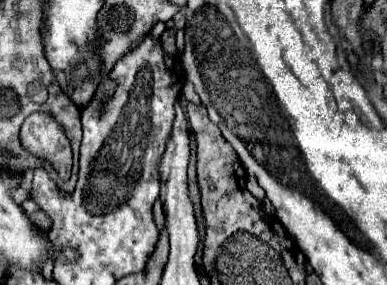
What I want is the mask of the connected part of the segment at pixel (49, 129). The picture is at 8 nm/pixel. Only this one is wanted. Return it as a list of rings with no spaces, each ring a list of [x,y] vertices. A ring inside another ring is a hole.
[[[33,113],[21,127],[21,143],[29,153],[45,157],[53,163],[61,179],[69,179],[71,173],[71,143],[65,129],[49,113]]]

